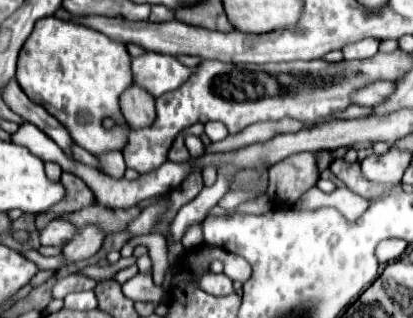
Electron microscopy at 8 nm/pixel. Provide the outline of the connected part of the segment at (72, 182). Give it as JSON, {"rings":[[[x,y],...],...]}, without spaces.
{"rings":[[[63,173],[61,183],[63,183],[63,187],[67,187],[67,199],[63,199],[63,203],[55,203],[55,207],[51,207],[51,211],[37,215],[37,219],[35,219],[37,231],[43,231],[43,227],[51,219],[61,219],[63,215],[69,215],[71,211],[79,211],[93,203],[93,199],[85,199],[85,183],[79,177],[75,177],[71,173]]]}

